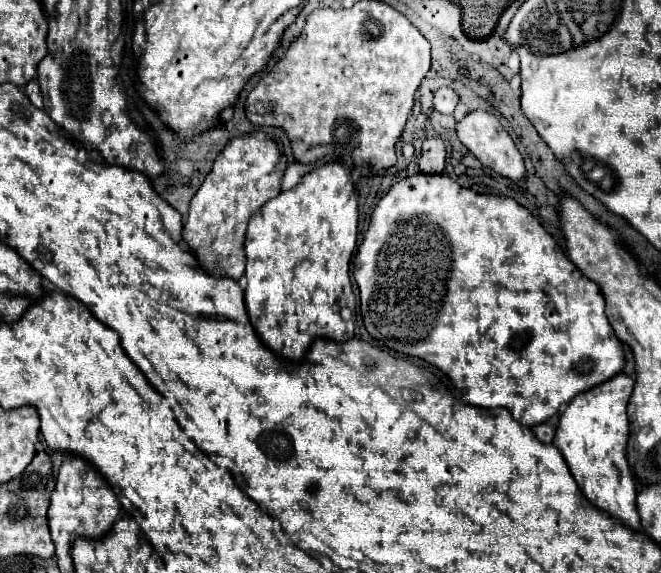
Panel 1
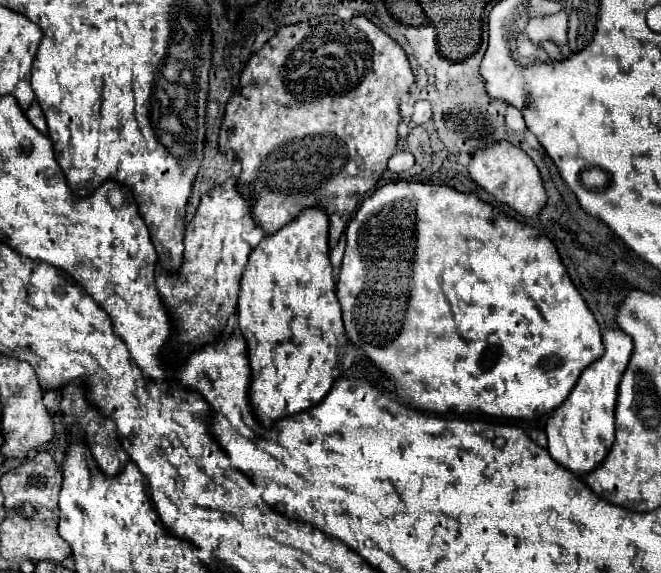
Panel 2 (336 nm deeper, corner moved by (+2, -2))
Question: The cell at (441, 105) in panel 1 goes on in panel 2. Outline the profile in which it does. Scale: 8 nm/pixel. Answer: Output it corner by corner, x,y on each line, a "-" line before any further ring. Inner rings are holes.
420,100
414,104
414,114
412,114
412,120
416,124
424,124
428,120
432,120
432,104
428,100

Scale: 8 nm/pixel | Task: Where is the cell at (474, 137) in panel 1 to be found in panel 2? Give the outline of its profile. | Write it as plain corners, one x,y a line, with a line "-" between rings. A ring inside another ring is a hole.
500,142
500,144
490,144
486,148
478,148
472,154
468,172
470,172
470,178
478,186
482,186
488,194
492,194
498,202
514,208
516,212
524,216
538,214
546,204
546,192
544,192
542,178
540,178
536,164
530,160
530,156
524,150
520,150
518,146
510,142

